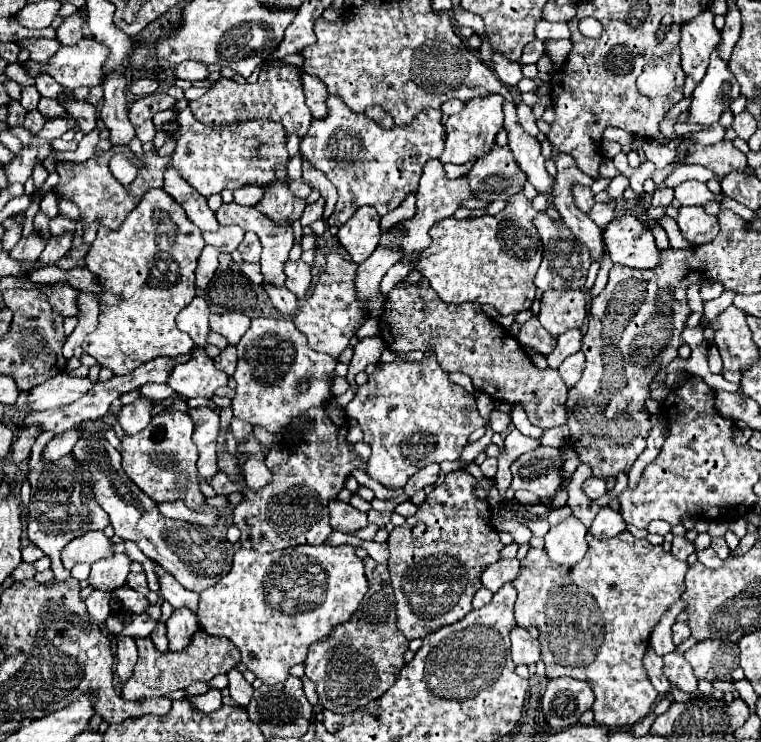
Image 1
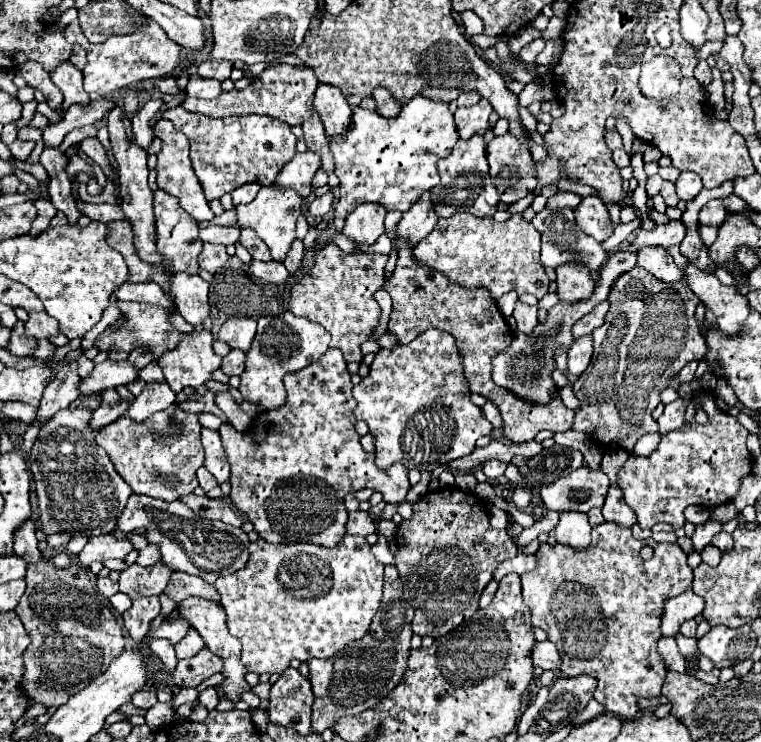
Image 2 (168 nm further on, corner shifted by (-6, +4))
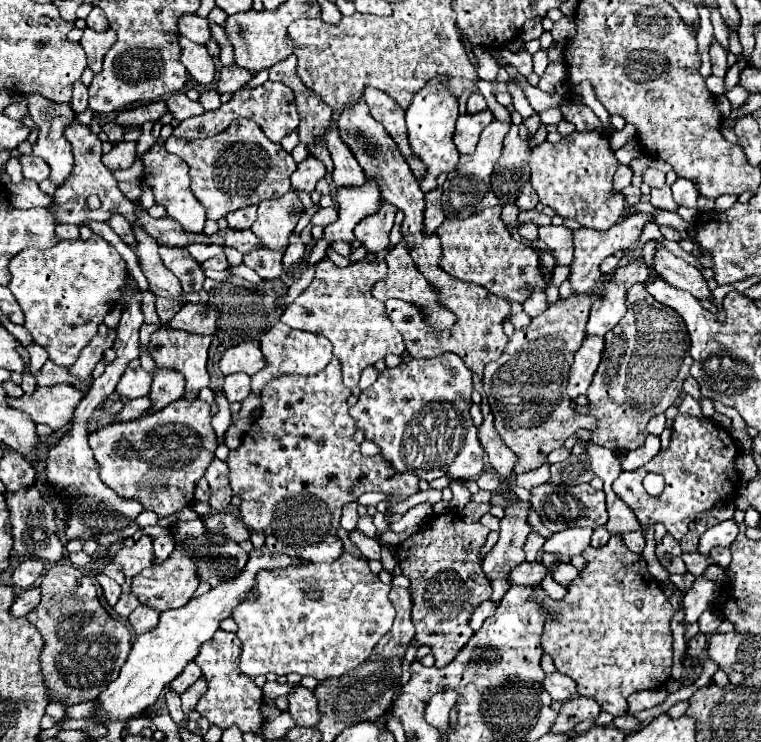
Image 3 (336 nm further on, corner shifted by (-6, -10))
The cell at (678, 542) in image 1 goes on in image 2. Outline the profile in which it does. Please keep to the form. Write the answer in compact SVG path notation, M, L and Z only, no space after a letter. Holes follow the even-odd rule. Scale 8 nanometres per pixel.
M707 520L705 524L699 524L695 528L693 538L691 538L693 540L693 546L695 546L695 552L701 552L711 542L711 538L717 532L721 532L721 528L723 528L723 522L719 522L719 520Z

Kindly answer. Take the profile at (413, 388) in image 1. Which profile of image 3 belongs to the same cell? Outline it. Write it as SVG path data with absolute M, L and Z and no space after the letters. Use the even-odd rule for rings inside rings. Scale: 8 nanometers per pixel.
M443 352L441 356L413 358L407 364L385 368L377 382L361 392L359 402L349 410L349 414L355 418L357 428L365 432L365 438L381 448L381 456L395 468L395 472L415 472L417 478L427 482L445 474L473 480L483 470L485 452L479 444L479 430L469 416L471 392L473 378L471 370L463 364L463 358Z

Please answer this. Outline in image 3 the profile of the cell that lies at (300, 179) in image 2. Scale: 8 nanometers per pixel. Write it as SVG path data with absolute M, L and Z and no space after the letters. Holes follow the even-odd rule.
M307 156L301 164L297 164L297 170L291 174L291 186L293 190L305 190L313 192L315 184L325 176L325 166L313 156Z

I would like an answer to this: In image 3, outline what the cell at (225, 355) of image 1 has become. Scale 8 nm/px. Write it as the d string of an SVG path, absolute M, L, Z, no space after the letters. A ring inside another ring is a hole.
M243 372L227 376L225 384L223 384L227 400L229 402L241 402L241 400L245 400L251 394L249 384L251 384L251 378L247 374L243 374Z

